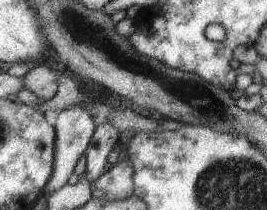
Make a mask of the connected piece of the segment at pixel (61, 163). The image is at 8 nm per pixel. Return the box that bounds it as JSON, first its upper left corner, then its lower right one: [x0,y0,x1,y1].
[45,103,97,192]

